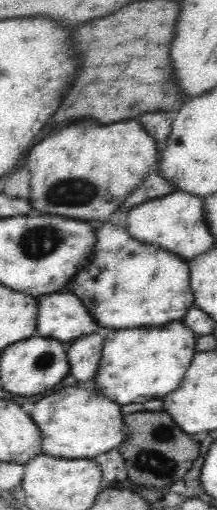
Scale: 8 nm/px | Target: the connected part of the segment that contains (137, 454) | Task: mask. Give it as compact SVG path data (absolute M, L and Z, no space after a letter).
M143 410L128 414L123 417L123 422L128 428L128 435L117 450L124 460L127 482L133 482L143 488L167 490L189 472L191 465L199 456L199 442L183 433L175 425L171 415L167 415L163 410L155 412Z

